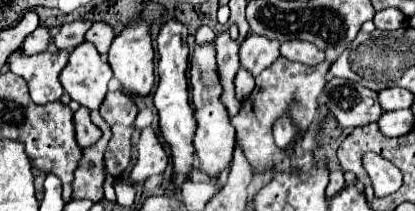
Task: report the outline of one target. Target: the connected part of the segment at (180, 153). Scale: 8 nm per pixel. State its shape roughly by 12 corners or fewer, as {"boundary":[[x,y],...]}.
{"boundary":[[187,26],[157,34],[153,96],[171,148],[173,184],[193,168],[195,118],[187,92]]}

